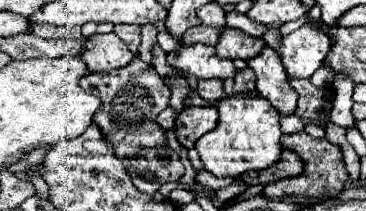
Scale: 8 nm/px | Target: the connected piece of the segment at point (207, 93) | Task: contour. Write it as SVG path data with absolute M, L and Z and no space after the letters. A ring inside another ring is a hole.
M214 78L214 80L198 80L198 94L202 98L206 98L208 102L216 102L216 100L224 98L222 80L218 80L218 78Z

